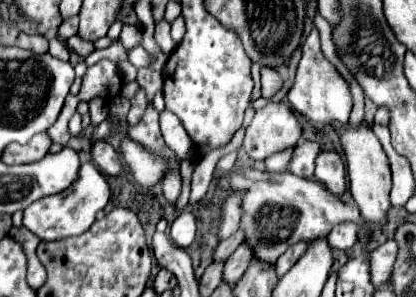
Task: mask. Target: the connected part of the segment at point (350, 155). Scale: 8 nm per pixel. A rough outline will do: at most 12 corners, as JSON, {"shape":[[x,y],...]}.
{"shape":[[365,121],[341,135],[361,217],[385,225],[391,171]]}

